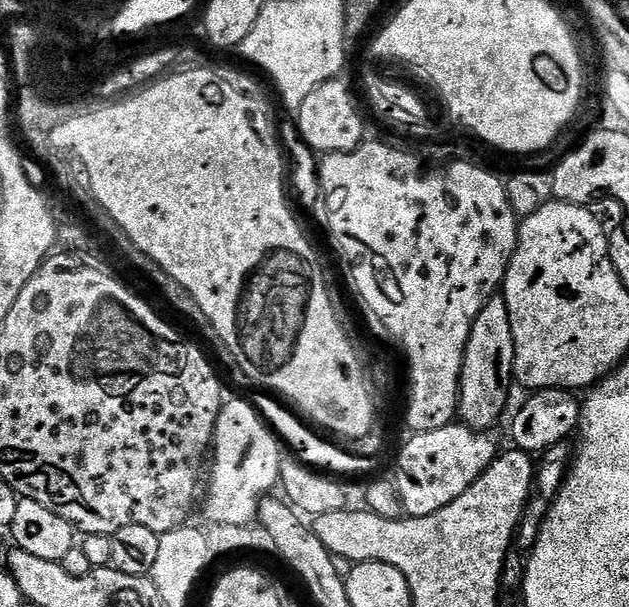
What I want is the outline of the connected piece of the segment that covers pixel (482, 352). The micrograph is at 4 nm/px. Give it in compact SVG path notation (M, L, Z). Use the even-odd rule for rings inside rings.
M494 293L483 305L483 309L479 313L479 317L475 317L475 321L471 325L471 333L467 337L467 345L465 346L465 356L463 357L463 365L461 366L461 388L457 390L457 415L460 422L467 427L472 427L474 431L489 431L501 419L501 414L505 411L505 406L509 403L509 390L515 387L513 377L513 362L515 361L515 341L511 337L511 313L507 313L507 301L504 294Z

